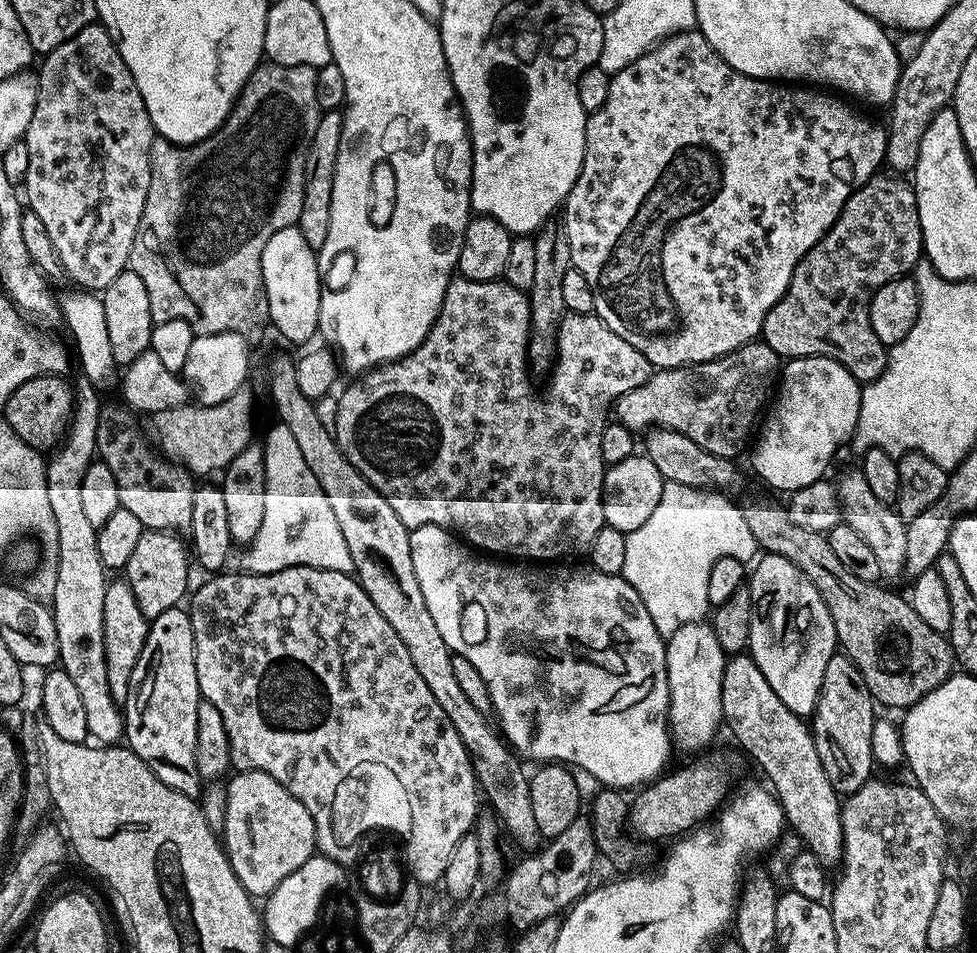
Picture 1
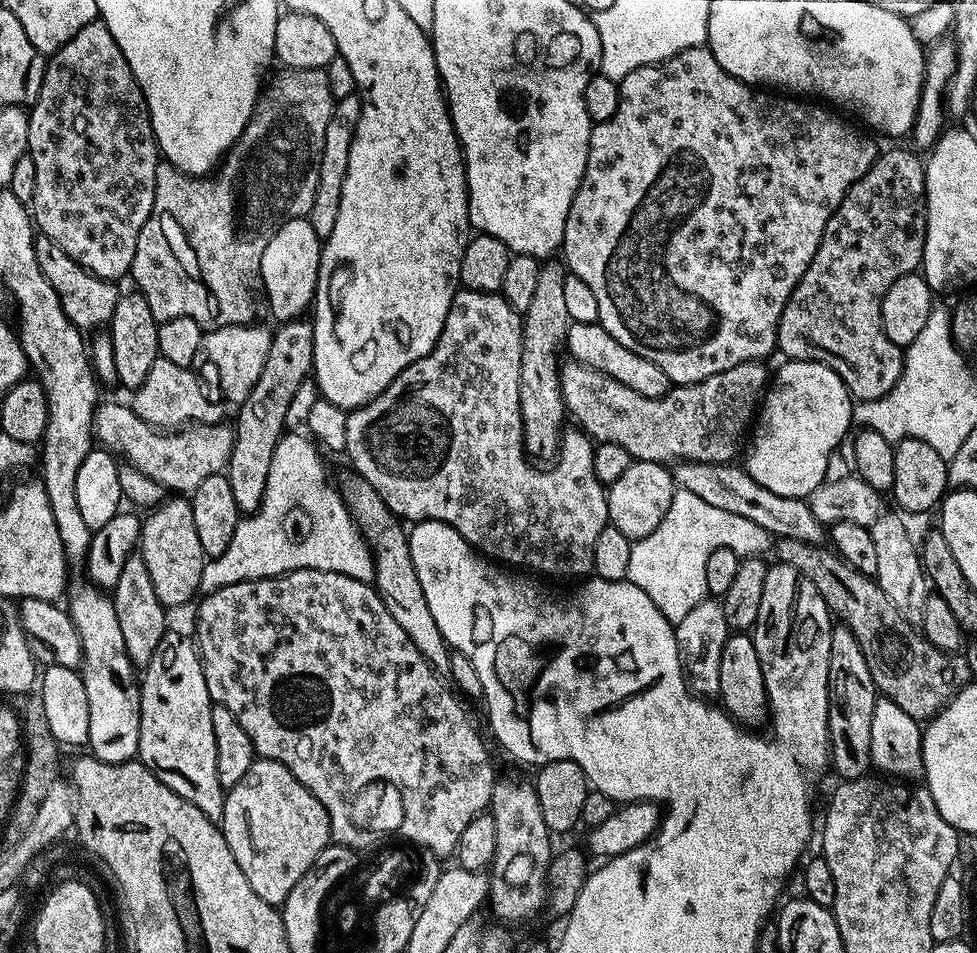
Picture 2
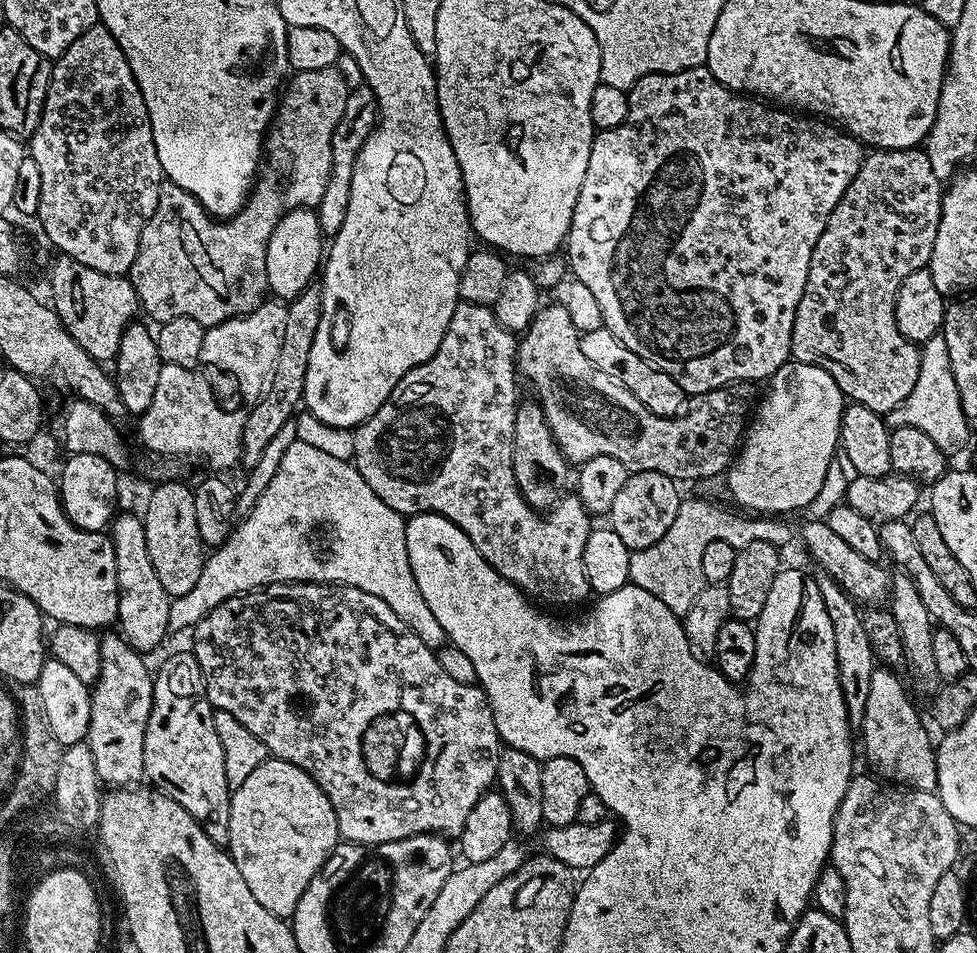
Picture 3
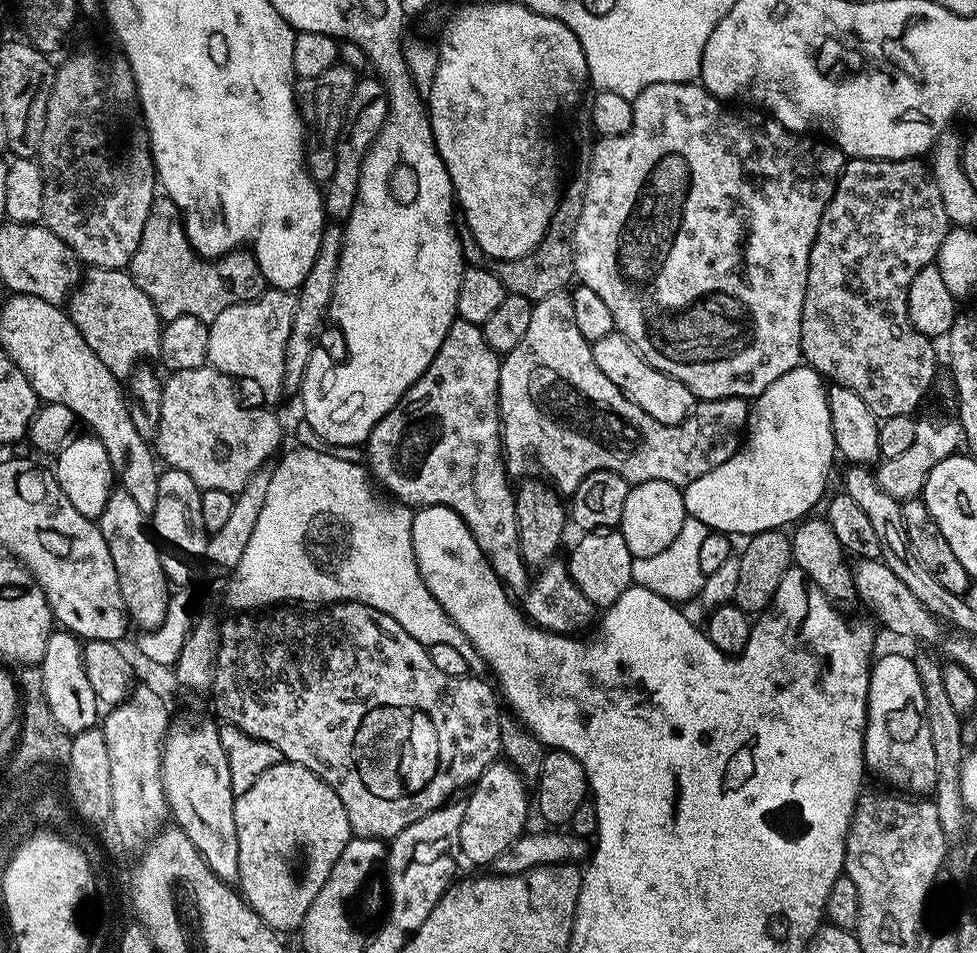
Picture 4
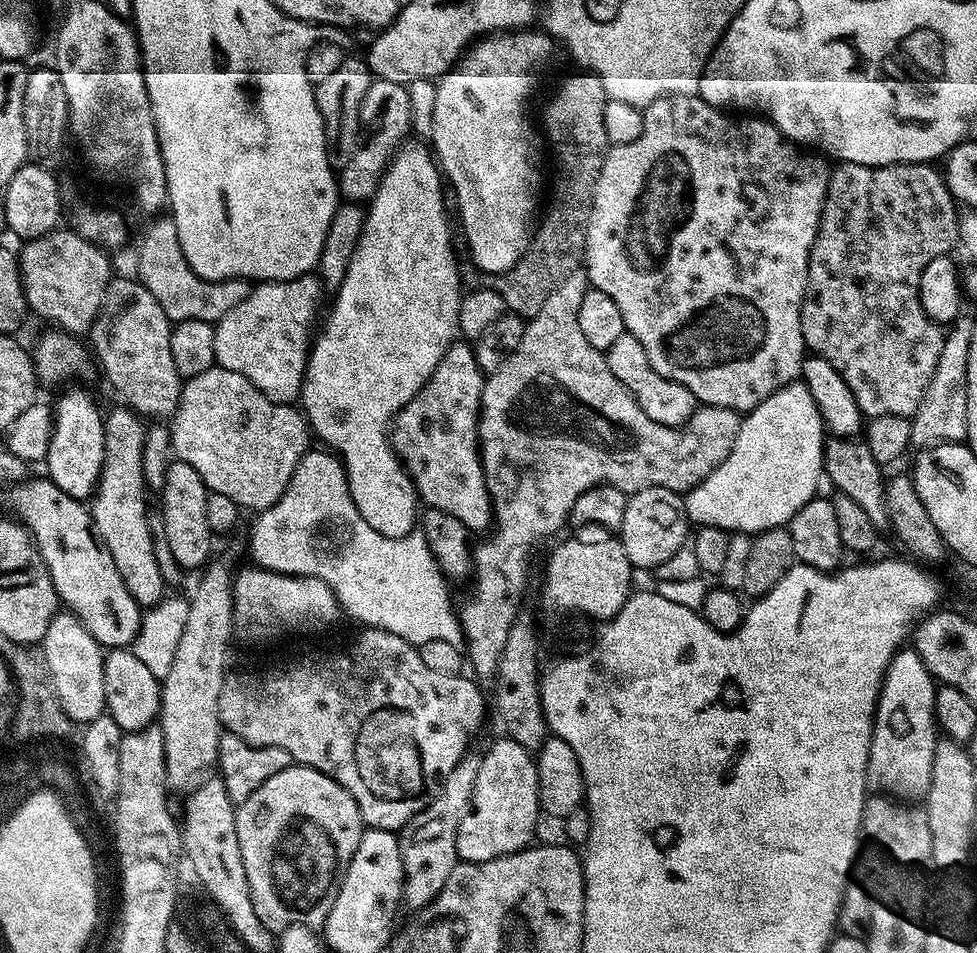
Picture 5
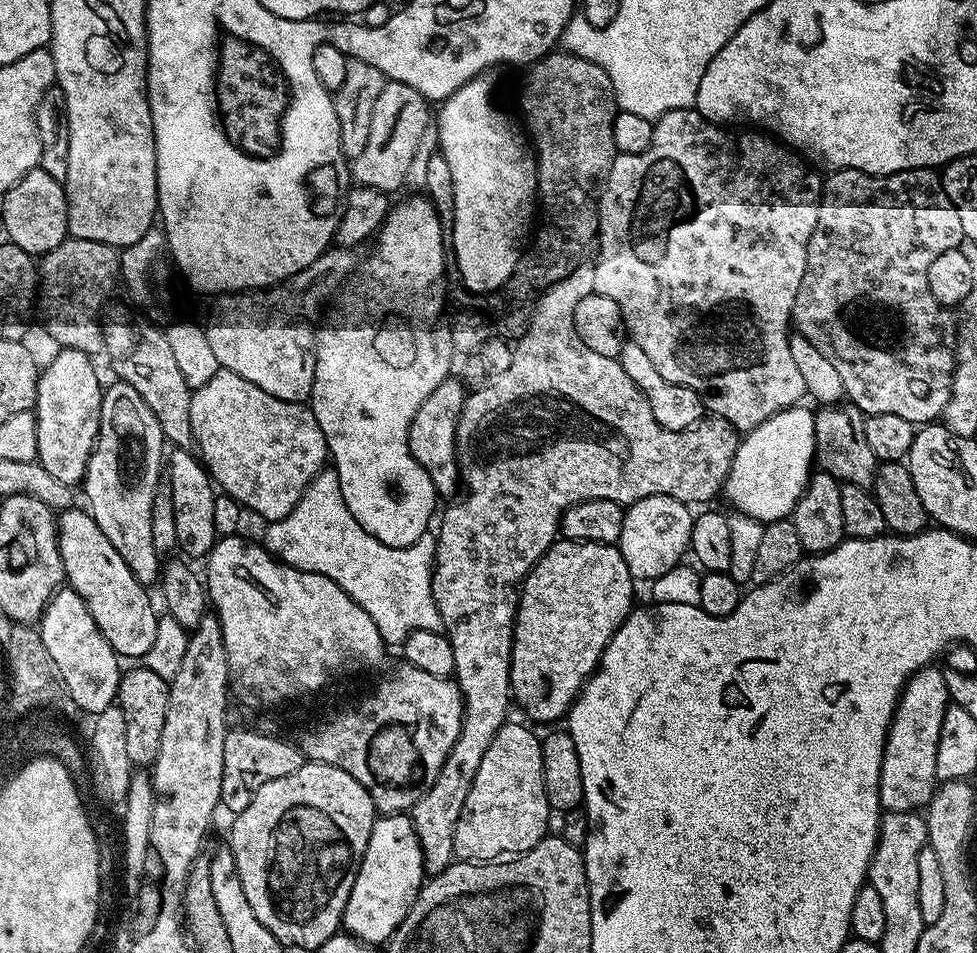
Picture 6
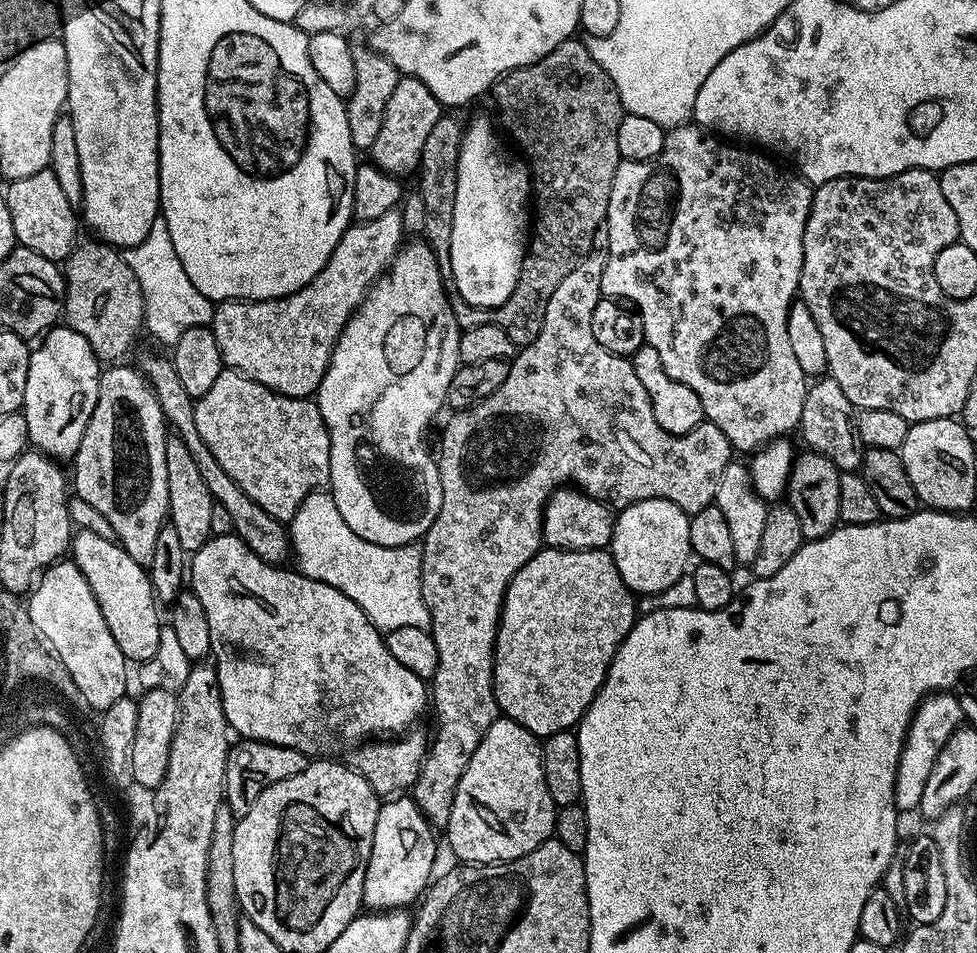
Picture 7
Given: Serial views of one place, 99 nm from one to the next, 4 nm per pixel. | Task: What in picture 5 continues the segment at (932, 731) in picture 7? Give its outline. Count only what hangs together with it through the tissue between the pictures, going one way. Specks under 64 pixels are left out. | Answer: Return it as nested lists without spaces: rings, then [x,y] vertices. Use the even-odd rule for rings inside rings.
[[[904,646],[896,653],[884,675],[879,702],[876,704],[875,722],[872,727],[870,754],[867,758],[867,786],[869,793],[883,794],[904,802],[916,802],[928,792],[924,784],[930,786],[933,772],[920,772],[924,768],[924,760],[928,760],[928,752],[934,752],[938,739],[935,723],[937,683],[929,671],[926,662],[916,653],[915,647]],[[884,732],[900,732],[900,736],[884,736]]]

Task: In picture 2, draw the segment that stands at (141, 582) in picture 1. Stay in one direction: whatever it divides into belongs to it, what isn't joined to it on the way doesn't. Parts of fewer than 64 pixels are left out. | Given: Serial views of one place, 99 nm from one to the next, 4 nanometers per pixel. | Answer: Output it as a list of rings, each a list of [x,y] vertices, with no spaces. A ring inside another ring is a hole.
[[[180,494],[173,495],[157,504],[143,517],[138,555],[146,564],[154,594],[165,609],[172,610],[200,592],[206,557],[202,542],[198,542],[198,530],[194,530],[191,499]]]

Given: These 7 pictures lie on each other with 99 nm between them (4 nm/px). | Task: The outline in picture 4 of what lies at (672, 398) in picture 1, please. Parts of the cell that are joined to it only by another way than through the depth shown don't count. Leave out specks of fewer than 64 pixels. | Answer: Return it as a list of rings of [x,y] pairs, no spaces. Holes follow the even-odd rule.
[[[567,291],[555,292],[550,294],[550,298],[542,298],[533,303],[530,327],[526,329],[522,342],[518,342],[518,346],[514,346],[514,350],[506,353],[500,361],[498,402],[500,403],[500,438],[504,446],[504,462],[509,477],[524,476],[528,472],[528,464],[537,464],[540,467],[541,474],[548,476],[547,483],[560,494],[576,492],[578,482],[582,482],[582,478],[586,478],[586,474],[590,474],[594,470],[610,470],[622,478],[626,478],[629,485],[641,484],[647,480],[661,480],[677,486],[694,482],[694,478],[702,478],[702,474],[710,474],[710,470],[722,466],[722,462],[726,462],[737,452],[748,427],[750,415],[749,401],[743,396],[731,396],[721,400],[699,401],[696,407],[692,409],[692,413],[681,424],[658,422],[643,403],[626,398],[626,394],[622,394],[622,390],[618,390],[618,386],[614,382],[610,382],[610,378],[606,378],[606,374],[602,374],[602,370],[598,370],[598,362],[594,362],[590,341],[582,338],[582,334],[578,334],[578,325],[574,322],[574,302]]]

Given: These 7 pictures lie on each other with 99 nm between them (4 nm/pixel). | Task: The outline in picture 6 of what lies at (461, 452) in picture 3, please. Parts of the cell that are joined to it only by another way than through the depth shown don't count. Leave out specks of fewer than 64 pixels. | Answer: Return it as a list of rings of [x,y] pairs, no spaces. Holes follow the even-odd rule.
[[[459,379],[444,380],[430,394],[430,398],[426,398],[422,406],[418,406],[418,414],[414,414],[410,422],[410,454],[414,454],[414,458],[426,470],[426,474],[430,474],[430,482],[434,482],[437,497],[440,498],[455,497],[461,487],[460,468],[456,464],[456,427],[462,414],[465,395],[466,389]]]

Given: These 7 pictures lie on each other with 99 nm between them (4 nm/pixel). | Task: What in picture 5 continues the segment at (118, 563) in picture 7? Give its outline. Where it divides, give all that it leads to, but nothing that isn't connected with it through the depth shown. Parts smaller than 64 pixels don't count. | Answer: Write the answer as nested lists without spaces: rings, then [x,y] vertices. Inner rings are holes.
[[[31,480],[7,489],[8,504],[16,511],[13,512],[15,519],[32,533],[36,549],[44,554],[57,601],[78,617],[105,649],[128,648],[140,629],[142,608],[130,590],[126,590],[126,582],[122,582],[114,558],[110,558],[94,535],[91,511],[81,501],[58,490],[52,480]]]

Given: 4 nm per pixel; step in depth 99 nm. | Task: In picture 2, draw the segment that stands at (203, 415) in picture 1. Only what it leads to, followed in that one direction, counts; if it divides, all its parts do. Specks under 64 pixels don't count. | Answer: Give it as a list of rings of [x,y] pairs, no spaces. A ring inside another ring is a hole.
[[[127,403],[96,405],[92,419],[92,434],[95,443],[117,457],[125,456],[131,467],[137,468],[146,478],[158,482],[169,493],[190,494],[202,486],[202,478],[219,476],[227,469],[234,431],[227,423],[197,424],[183,430],[161,430],[152,427]]]

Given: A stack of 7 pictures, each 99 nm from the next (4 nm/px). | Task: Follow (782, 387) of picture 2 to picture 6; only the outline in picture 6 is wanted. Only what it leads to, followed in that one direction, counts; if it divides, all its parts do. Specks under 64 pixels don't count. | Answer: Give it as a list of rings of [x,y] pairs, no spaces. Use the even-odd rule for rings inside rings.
[[[804,407],[782,410],[743,433],[722,489],[723,499],[728,499],[735,511],[761,522],[791,517],[814,471],[816,458],[814,412]]]

